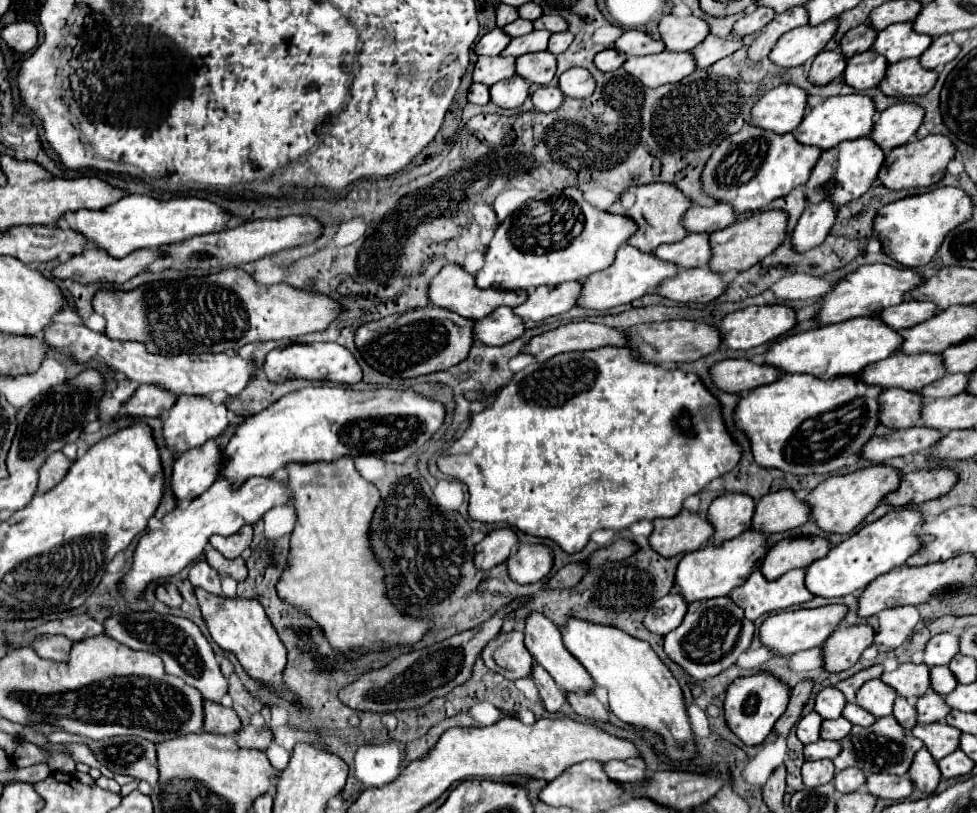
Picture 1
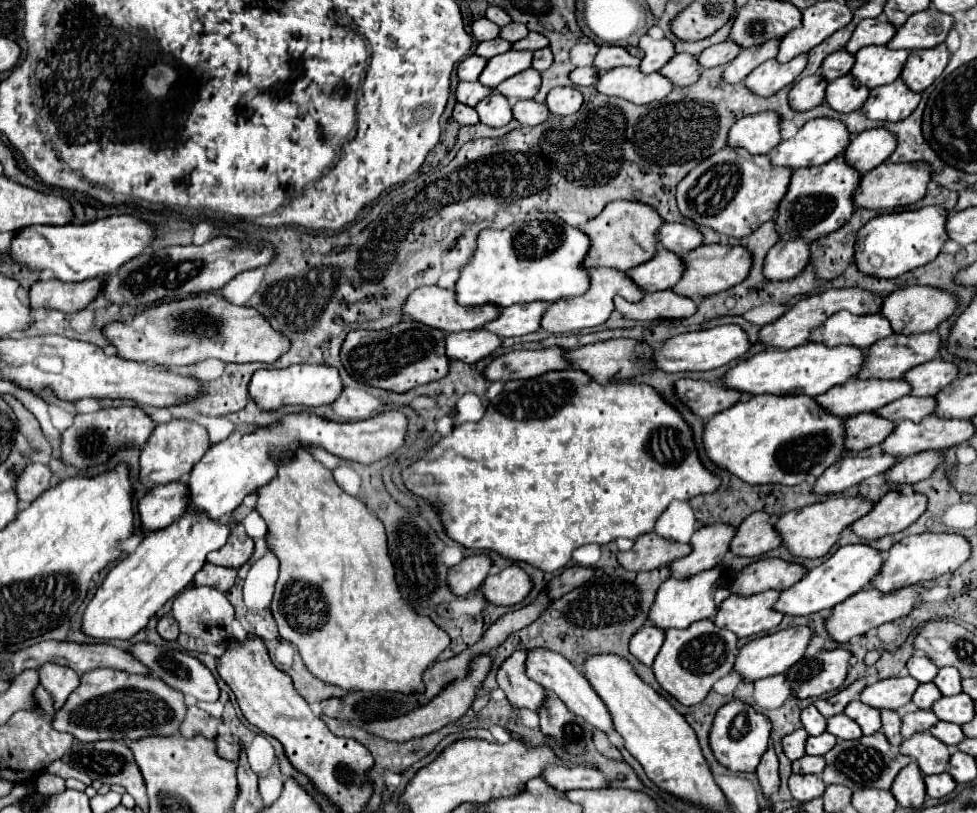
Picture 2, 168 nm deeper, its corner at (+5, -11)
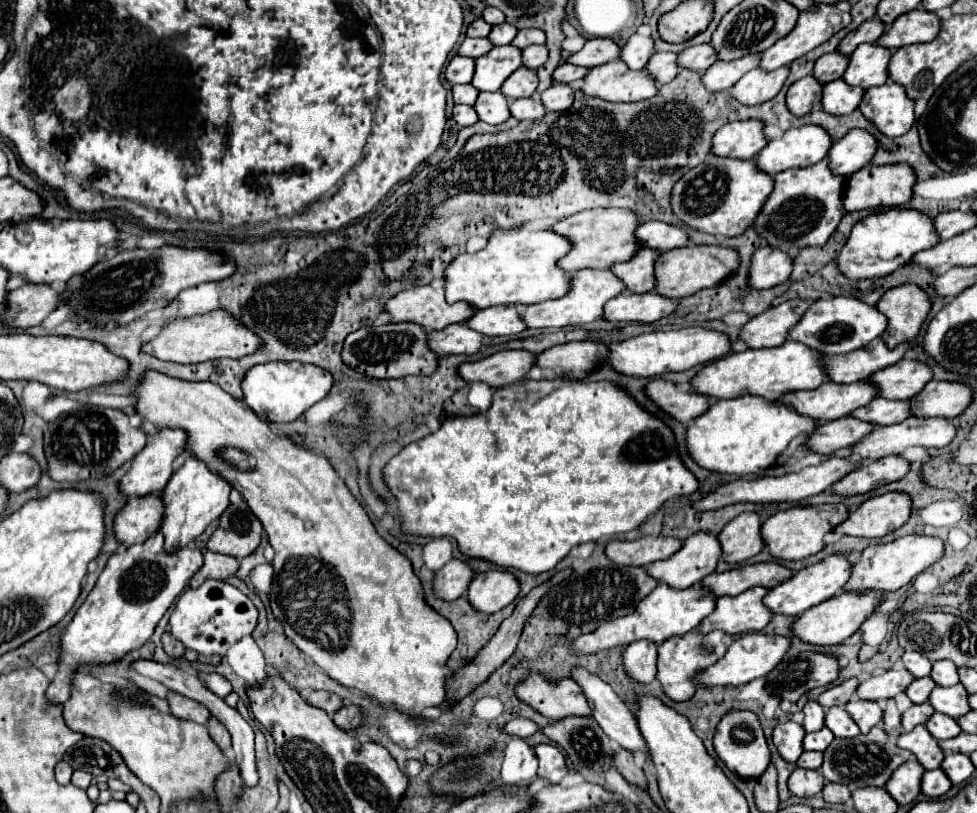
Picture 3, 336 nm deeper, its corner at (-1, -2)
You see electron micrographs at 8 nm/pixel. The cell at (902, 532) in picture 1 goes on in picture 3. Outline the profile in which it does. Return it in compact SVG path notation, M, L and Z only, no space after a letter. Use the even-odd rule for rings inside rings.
M833 554L829 558L825 558L823 562L817 562L813 566L807 566L799 572L795 572L789 580L785 580L783 584L771 588L765 598L763 604L773 612L773 614L785 614L785 616L799 616L801 612L805 612L807 608L813 608L817 604L821 604L823 600L829 600L831 596L835 596L843 584L849 580L849 560L841 554Z

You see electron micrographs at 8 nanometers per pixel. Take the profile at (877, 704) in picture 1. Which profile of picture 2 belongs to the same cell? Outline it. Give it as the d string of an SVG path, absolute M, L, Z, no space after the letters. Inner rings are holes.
M851 701L845 707L845 715L859 723L859 727L863 729L863 735L871 735L881 729L881 711L875 707L869 707L861 701Z

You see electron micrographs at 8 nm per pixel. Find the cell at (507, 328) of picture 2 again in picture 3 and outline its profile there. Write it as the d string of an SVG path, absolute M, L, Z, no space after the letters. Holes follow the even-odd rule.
M513 304L475 310L473 316L465 320L465 324L467 328L485 336L509 336L525 330L525 324L517 316L517 308Z

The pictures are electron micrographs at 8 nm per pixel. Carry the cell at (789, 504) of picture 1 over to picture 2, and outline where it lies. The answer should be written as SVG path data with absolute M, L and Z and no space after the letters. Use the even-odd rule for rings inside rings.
M753 513L737 527L731 551L741 557L759 557L779 545L781 537L771 517L767 517L767 513Z

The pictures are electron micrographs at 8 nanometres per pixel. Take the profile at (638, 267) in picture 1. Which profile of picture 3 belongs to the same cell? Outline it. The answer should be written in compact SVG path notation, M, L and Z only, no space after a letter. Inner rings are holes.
M581 270L571 276L569 292L563 298L523 306L523 308L519 308L519 316L521 316L521 320L525 320L527 328L565 328L565 326L575 326L575 324L589 324L589 322L601 318L605 302L611 300L613 296L619 296L621 292L625 292L625 286L613 272Z

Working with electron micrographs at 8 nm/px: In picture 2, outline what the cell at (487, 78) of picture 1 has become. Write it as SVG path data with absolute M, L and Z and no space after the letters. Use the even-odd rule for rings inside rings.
M461 81L457 85L457 101L475 107L483 97L487 97L493 89L485 89L485 85L479 85L479 81Z

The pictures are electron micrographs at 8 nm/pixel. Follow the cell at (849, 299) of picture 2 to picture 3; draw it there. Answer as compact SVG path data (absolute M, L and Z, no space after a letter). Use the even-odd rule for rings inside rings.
M789 300L767 312L753 316L739 332L749 348L775 348L787 340L787 332L801 320L809 308L807 300Z

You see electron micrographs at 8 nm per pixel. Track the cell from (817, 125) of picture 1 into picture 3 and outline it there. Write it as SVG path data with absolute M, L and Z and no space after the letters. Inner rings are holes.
M801 126L787 130L781 138L769 140L757 154L757 170L775 176L789 168L807 168L823 160L831 148L831 138L821 126Z

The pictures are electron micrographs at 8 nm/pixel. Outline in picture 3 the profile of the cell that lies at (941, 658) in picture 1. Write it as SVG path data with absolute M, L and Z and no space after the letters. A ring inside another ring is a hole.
M905 652L901 660L903 660L905 668L907 668L915 678L929 676L929 672L931 672L931 662L929 662L923 654L919 654L919 652Z

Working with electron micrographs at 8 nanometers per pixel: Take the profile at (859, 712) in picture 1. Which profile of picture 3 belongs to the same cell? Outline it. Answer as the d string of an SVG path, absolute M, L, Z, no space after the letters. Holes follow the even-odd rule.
M833 706L825 712L825 726L835 734L835 738L853 738L859 734L859 726L839 706Z

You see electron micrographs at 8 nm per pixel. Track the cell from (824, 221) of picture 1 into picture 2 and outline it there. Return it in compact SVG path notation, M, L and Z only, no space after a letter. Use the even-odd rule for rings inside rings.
M777 241L765 259L765 277L783 281L799 275L809 263L811 251L805 241Z

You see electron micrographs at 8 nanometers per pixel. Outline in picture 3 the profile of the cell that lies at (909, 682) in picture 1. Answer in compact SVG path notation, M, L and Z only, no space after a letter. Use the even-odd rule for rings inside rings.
M887 670L881 676L873 676L863 680L857 686L857 696L861 700L881 700L881 698L895 698L913 682L913 676L903 670Z

